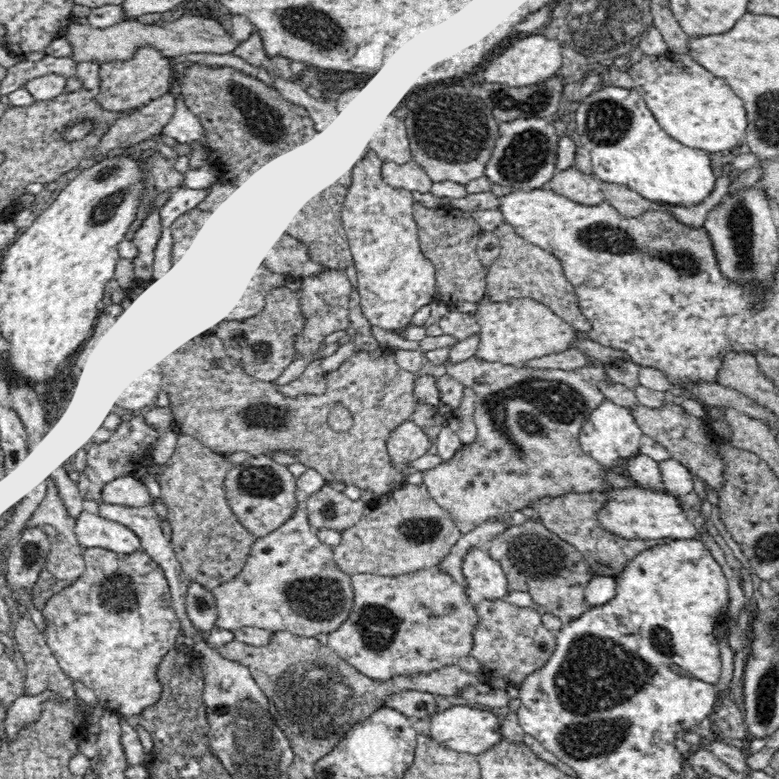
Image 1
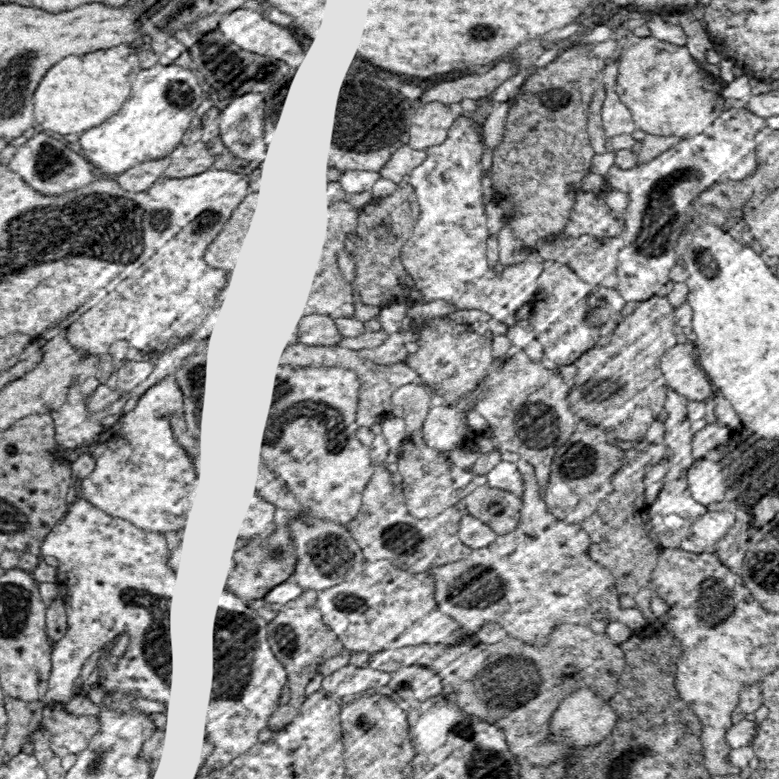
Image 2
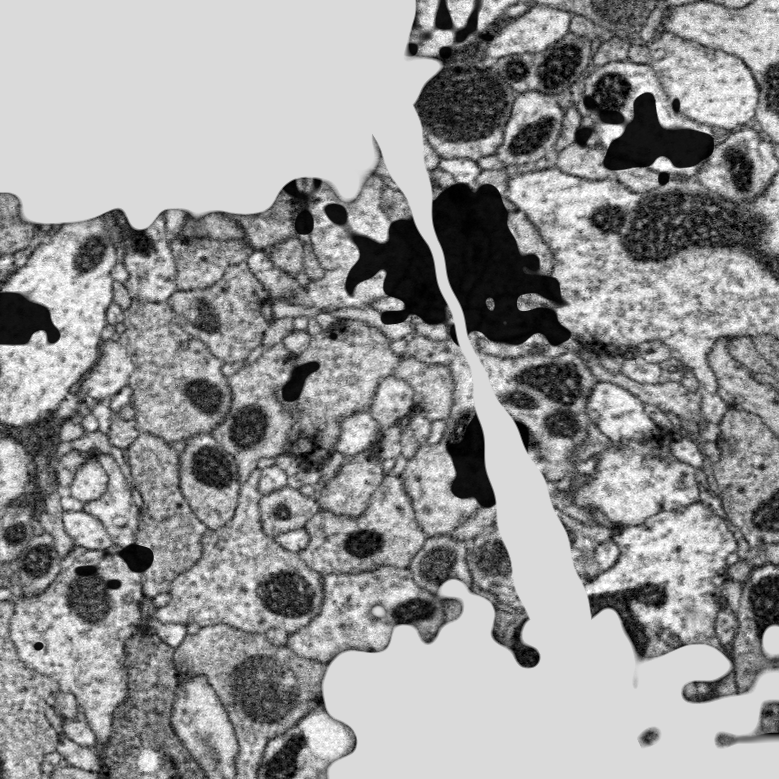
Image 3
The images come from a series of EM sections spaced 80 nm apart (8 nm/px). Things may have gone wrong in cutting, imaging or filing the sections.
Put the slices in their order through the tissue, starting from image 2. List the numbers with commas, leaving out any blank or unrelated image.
2, 3, 1

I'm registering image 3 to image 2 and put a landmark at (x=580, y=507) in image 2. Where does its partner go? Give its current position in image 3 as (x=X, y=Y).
(x=202, y=510)

